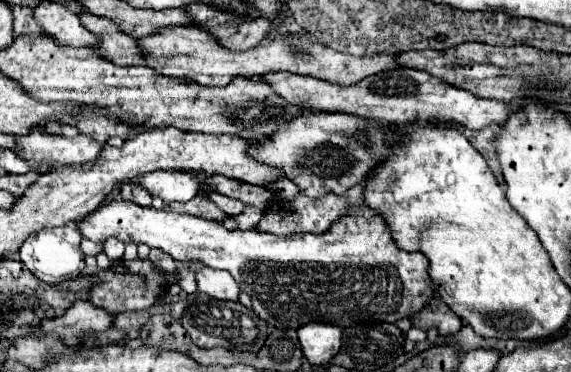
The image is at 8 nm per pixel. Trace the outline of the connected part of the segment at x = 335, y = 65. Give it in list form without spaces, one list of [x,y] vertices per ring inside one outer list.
[[[167,28],[153,36],[139,40],[139,46],[147,50],[147,58],[153,60],[153,68],[161,74],[175,78],[191,78],[203,86],[225,86],[231,78],[261,78],[267,72],[295,72],[315,78],[323,78],[335,84],[355,84],[367,76],[383,70],[397,68],[397,56],[375,54],[373,58],[359,58],[343,52],[335,52],[329,46],[319,44],[307,34],[283,34],[273,38],[269,44],[259,44],[245,52],[235,52],[219,44],[207,30],[201,28]]]

